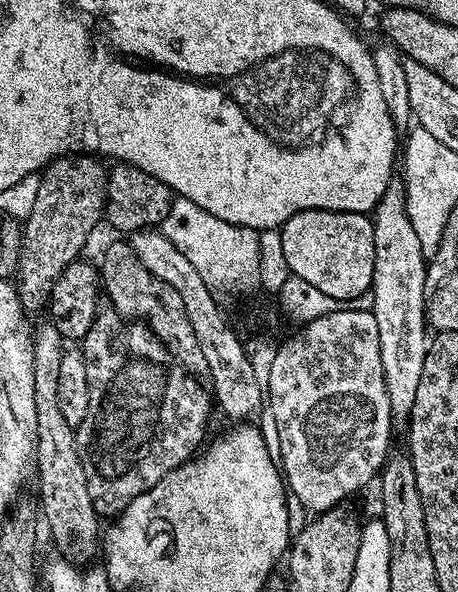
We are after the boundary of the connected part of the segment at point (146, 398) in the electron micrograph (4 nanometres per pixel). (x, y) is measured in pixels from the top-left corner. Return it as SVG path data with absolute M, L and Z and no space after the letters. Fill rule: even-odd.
M111 307L101 308L100 312L96 314L90 331L83 339L82 350L85 357L86 381L89 383L89 402L86 417L80 425L75 426L78 455L82 459L82 471L86 471L86 487L90 487L90 499L94 503L97 514L101 518L112 519L126 507L130 507L130 503L134 503L134 499L138 499L138 495L150 491L150 487L154 487L154 483L158 483L158 479L162 479L170 471L174 471L177 467L183 465L197 452L196 447L203 441L204 432L208 429L208 401L210 405L210 397L205 386L203 389L196 382L199 380L195 376L189 375L180 367L172 369L174 361L172 354L168 352L167 345L156 338L156 334L148 328L147 324L129 323L125 318L119 317L116 310Z

